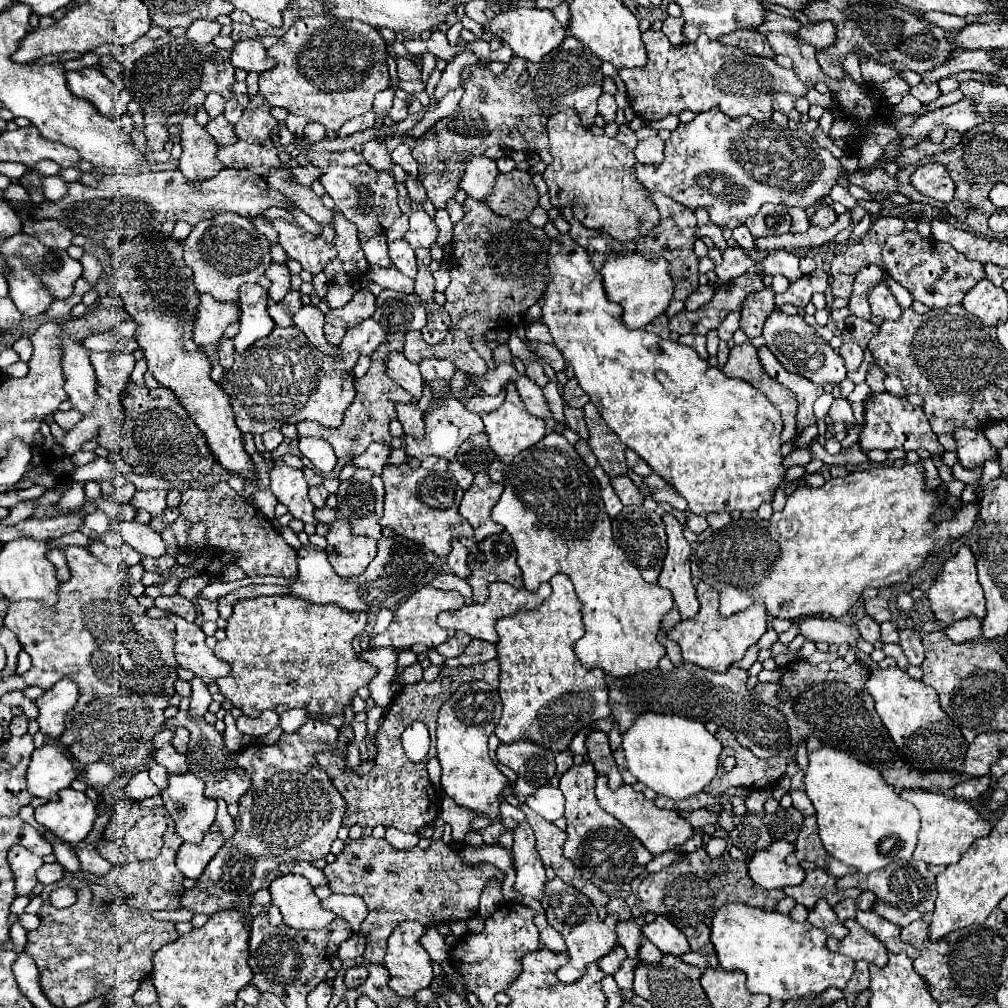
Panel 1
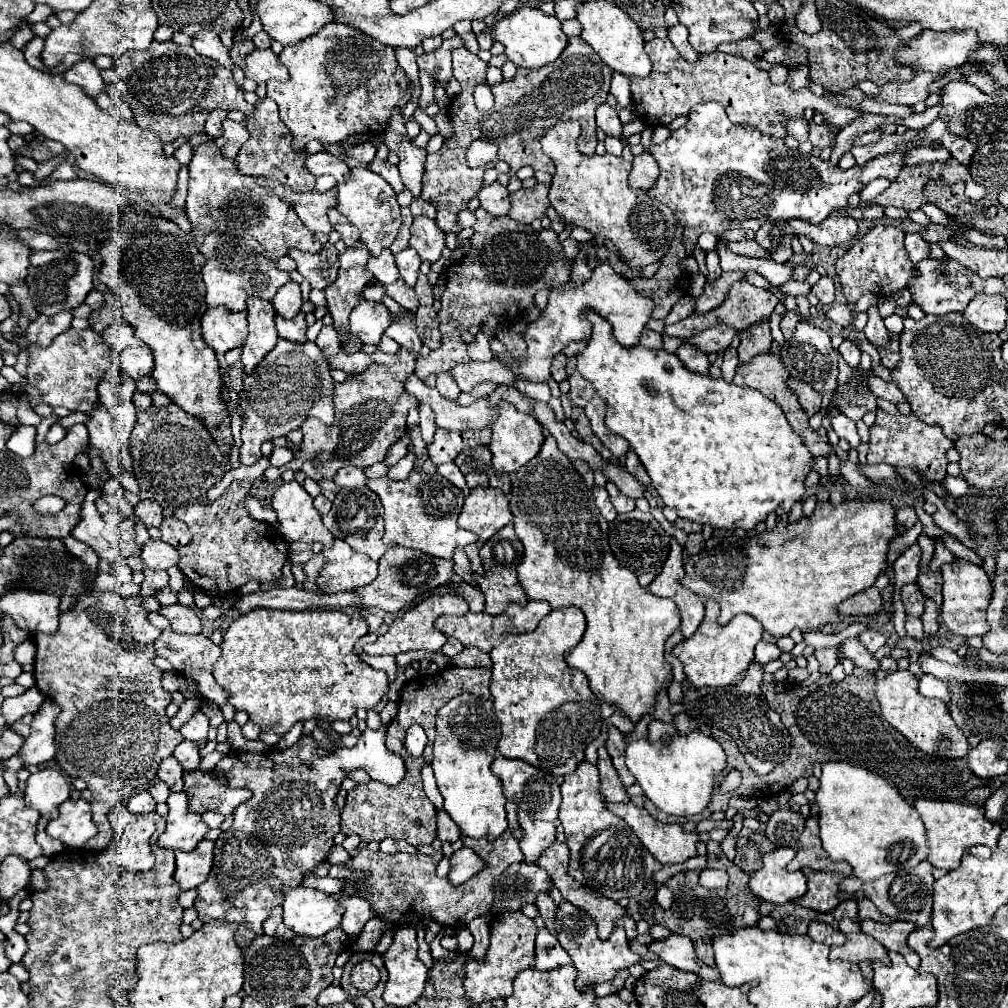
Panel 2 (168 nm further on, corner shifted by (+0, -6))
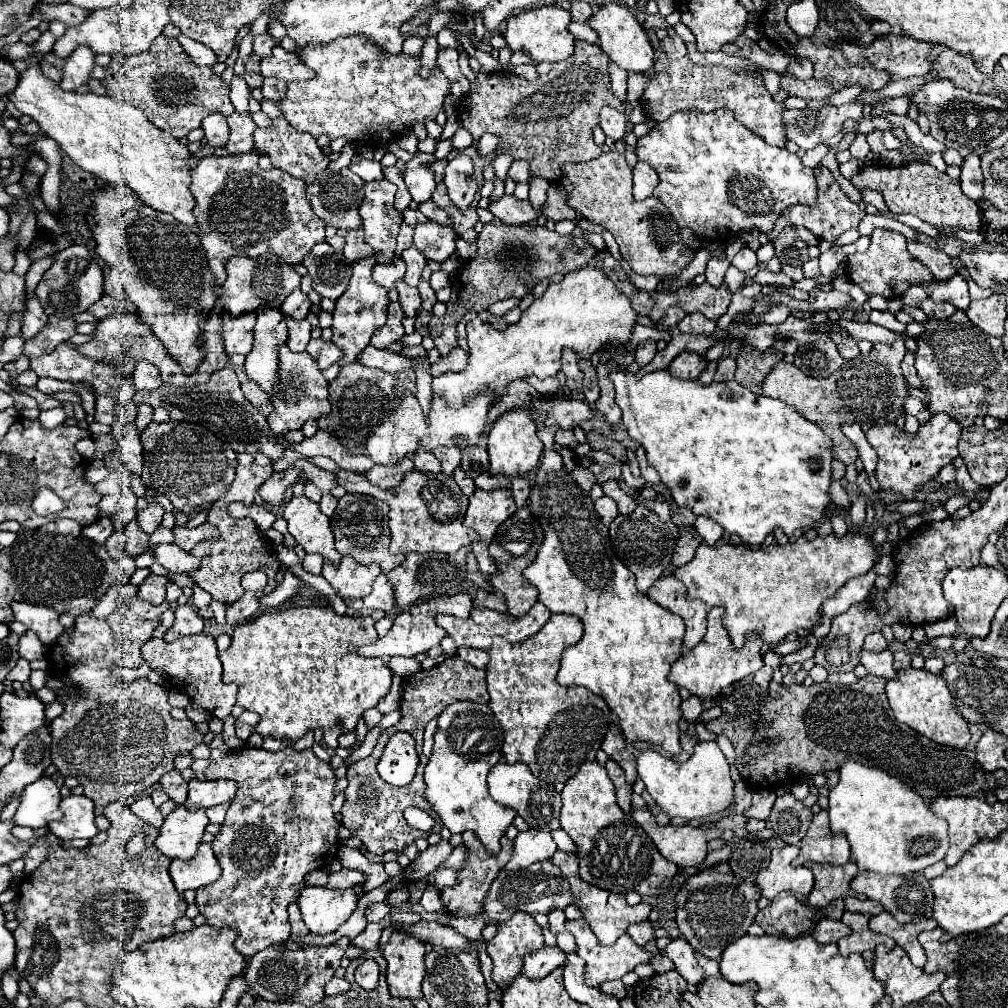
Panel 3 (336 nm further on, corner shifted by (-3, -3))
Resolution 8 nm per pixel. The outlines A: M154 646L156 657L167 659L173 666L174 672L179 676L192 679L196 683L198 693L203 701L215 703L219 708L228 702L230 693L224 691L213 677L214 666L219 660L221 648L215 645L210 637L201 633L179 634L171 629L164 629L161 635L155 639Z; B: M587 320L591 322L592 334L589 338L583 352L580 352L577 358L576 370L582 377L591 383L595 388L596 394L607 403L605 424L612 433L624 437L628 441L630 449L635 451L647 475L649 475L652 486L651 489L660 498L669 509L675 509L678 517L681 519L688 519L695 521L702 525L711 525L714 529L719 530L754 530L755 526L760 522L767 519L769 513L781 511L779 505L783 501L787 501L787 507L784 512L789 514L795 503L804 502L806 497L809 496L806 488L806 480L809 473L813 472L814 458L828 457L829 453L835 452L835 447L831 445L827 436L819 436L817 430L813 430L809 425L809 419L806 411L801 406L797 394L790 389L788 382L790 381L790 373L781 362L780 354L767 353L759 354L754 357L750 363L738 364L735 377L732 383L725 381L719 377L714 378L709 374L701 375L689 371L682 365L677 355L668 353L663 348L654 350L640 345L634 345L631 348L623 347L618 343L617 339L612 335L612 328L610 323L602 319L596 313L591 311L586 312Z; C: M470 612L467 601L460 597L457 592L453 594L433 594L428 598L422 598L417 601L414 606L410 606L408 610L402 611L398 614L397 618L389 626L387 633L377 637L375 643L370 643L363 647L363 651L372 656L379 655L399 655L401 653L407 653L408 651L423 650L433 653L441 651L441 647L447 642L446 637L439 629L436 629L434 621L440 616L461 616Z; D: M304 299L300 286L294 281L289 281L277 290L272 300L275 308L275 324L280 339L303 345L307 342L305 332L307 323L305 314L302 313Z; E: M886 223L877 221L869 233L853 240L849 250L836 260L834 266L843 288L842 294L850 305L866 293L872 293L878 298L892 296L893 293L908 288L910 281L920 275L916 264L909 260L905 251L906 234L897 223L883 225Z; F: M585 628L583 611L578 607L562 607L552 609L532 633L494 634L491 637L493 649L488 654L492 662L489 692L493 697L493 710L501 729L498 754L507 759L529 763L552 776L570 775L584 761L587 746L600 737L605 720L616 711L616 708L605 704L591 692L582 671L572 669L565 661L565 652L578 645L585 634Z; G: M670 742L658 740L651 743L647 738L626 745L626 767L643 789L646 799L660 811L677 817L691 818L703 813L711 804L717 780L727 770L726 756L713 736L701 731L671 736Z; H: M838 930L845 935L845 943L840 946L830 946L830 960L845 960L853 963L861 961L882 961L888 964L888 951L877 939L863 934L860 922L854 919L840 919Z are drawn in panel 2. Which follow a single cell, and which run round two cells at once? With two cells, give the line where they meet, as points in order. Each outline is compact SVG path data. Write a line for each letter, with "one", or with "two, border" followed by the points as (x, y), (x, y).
A: one
B: two, border (732, 383), (758, 390), (771, 398), (780, 407), (790, 426), (802, 439), (814, 457)
C: one
D: two, border (301, 312), (293, 318), (285, 318), (276, 314)
E: one
F: one
G: one
H: one

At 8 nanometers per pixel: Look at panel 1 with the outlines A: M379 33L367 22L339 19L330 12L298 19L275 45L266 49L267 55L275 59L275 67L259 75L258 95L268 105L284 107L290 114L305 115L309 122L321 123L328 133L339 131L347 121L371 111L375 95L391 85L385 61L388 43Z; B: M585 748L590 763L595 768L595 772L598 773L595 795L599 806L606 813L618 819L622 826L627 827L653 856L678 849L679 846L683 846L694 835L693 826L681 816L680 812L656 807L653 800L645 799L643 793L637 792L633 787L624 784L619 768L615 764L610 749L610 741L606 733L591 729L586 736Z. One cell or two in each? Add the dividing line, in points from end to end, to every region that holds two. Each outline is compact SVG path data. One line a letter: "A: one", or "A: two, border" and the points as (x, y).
A: one
B: two, border (598, 774), (604, 773), (607, 776), (607, 785), (609, 787), (616, 788), (624, 784)

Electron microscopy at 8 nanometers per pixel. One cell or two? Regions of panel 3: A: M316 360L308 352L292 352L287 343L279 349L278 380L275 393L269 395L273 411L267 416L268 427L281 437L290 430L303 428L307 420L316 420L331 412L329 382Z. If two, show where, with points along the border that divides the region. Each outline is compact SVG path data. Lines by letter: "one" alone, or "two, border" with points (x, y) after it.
A: one

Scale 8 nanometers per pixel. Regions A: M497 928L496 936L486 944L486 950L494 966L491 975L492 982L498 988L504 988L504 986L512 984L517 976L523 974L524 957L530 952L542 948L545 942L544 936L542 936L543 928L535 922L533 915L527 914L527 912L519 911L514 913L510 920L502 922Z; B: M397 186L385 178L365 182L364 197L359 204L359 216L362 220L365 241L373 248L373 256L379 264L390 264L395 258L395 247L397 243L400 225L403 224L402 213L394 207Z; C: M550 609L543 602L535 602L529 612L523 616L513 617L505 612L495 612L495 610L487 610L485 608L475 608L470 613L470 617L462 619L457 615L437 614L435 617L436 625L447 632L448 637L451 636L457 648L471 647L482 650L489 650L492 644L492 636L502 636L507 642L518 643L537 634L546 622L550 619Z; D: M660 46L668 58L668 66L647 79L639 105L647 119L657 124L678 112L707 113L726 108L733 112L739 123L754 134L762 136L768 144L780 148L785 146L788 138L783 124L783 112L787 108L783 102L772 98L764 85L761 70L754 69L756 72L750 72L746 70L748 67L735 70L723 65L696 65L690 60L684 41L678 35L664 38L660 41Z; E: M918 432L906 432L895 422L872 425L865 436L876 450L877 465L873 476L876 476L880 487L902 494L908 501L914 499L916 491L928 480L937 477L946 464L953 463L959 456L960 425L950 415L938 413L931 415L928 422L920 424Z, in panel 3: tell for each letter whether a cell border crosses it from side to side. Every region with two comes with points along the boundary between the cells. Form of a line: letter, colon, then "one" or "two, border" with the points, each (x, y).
A: one
B: one
C: one
D: one
E: one

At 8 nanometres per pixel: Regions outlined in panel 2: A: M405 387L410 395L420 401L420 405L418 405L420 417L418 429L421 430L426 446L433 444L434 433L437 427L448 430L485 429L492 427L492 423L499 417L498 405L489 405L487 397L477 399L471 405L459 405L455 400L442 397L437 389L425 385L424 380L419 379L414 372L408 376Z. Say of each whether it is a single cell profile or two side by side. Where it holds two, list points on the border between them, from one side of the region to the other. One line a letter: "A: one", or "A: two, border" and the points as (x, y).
A: two, border (420, 404), (425, 403), (430, 408), (436, 418), (437, 426)

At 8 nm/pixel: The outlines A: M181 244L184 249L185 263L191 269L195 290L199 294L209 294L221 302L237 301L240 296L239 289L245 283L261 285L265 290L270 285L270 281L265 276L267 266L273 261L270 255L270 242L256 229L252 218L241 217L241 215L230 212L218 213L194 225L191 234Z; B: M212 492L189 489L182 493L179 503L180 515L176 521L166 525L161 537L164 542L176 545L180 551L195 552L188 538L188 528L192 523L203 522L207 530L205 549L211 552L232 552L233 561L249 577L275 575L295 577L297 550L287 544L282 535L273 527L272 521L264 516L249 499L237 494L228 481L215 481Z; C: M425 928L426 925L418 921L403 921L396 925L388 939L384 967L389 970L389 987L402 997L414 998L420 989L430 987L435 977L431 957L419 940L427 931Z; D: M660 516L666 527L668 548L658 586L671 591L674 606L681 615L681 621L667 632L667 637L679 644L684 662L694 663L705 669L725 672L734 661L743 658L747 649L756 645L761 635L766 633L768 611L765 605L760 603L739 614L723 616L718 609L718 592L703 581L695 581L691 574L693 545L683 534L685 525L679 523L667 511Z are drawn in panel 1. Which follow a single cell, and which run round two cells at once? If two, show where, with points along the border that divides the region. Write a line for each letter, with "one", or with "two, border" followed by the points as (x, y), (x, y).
A: one
B: one
C: one
D: two, border (695, 581), (695, 594), (699, 604), (698, 611), (690, 618), (681, 620)

